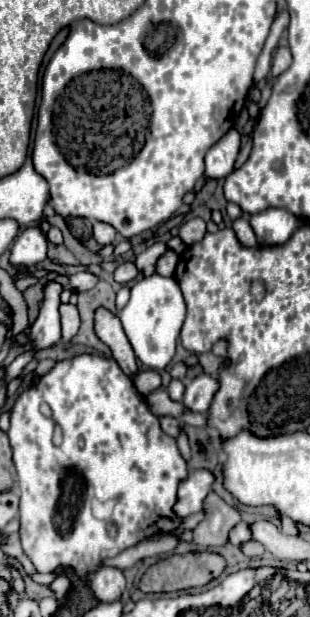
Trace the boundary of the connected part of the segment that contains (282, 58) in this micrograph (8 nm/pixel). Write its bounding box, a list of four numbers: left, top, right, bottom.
[272,46,292,78]

